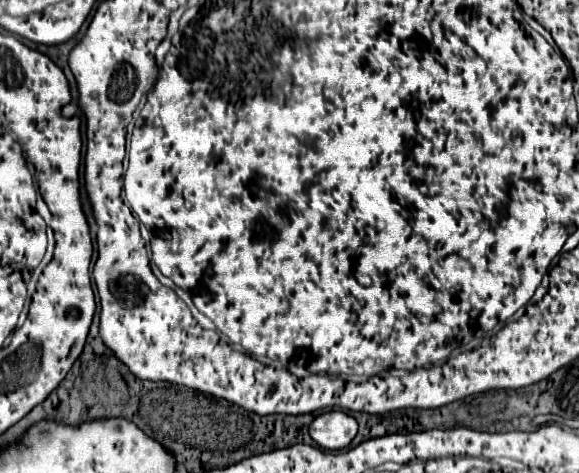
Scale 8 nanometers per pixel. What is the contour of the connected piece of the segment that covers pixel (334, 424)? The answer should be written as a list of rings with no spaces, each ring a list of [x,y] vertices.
[[[341,410],[317,416],[309,426],[311,438],[325,450],[341,450],[351,444],[357,434],[357,420]]]

